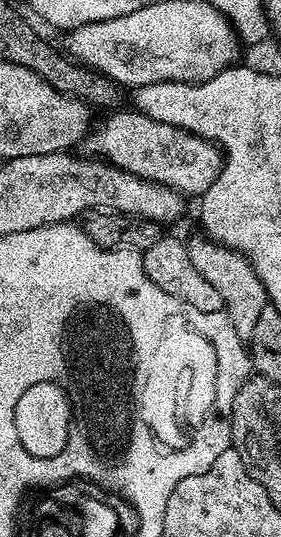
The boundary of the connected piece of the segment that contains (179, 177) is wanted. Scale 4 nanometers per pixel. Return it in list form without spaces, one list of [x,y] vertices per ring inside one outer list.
[[[135,108],[124,109],[109,113],[105,117],[109,118],[85,137],[82,143],[85,155],[110,162],[147,182],[157,182],[185,196],[204,194],[206,188],[214,184],[224,163],[223,153],[216,143],[199,138],[191,130],[183,130],[180,126],[150,120],[150,116]]]

